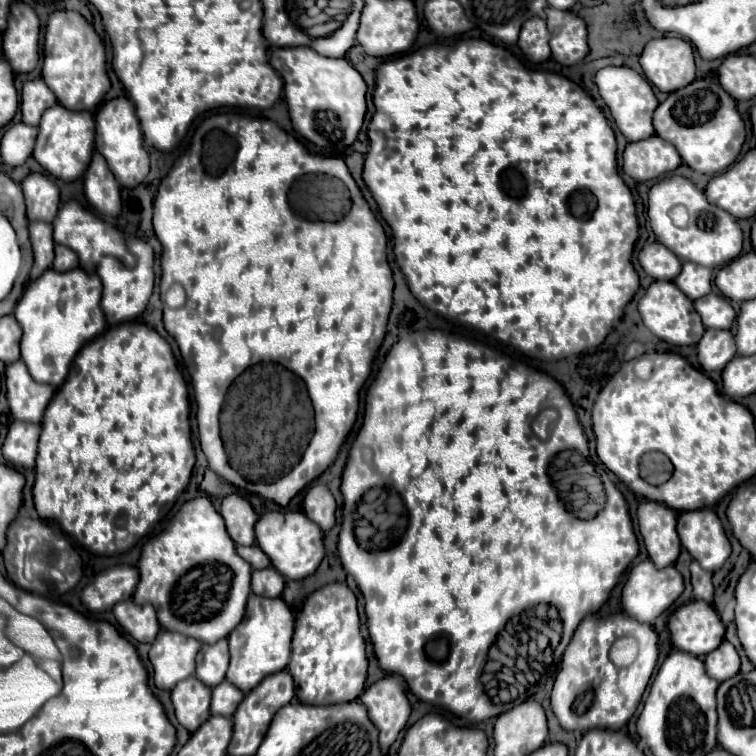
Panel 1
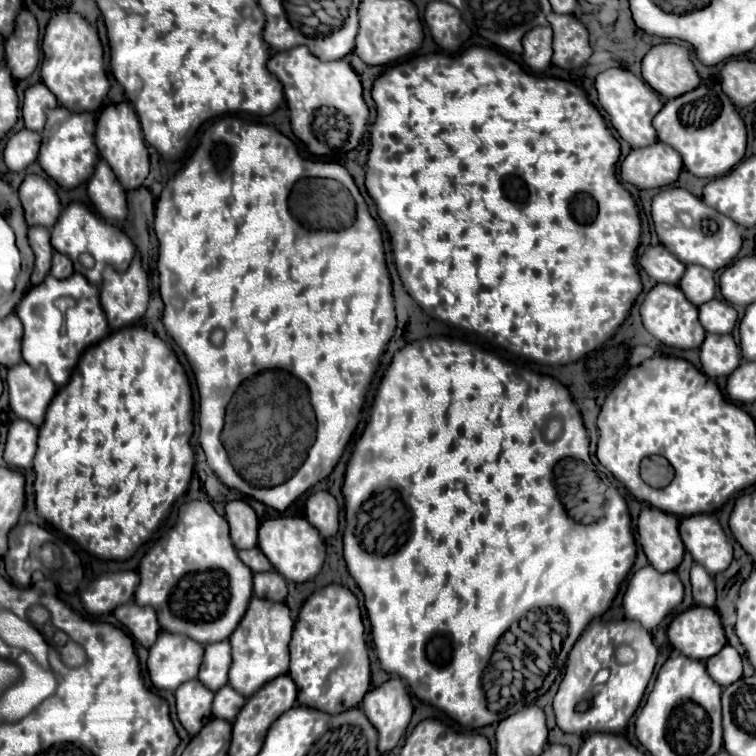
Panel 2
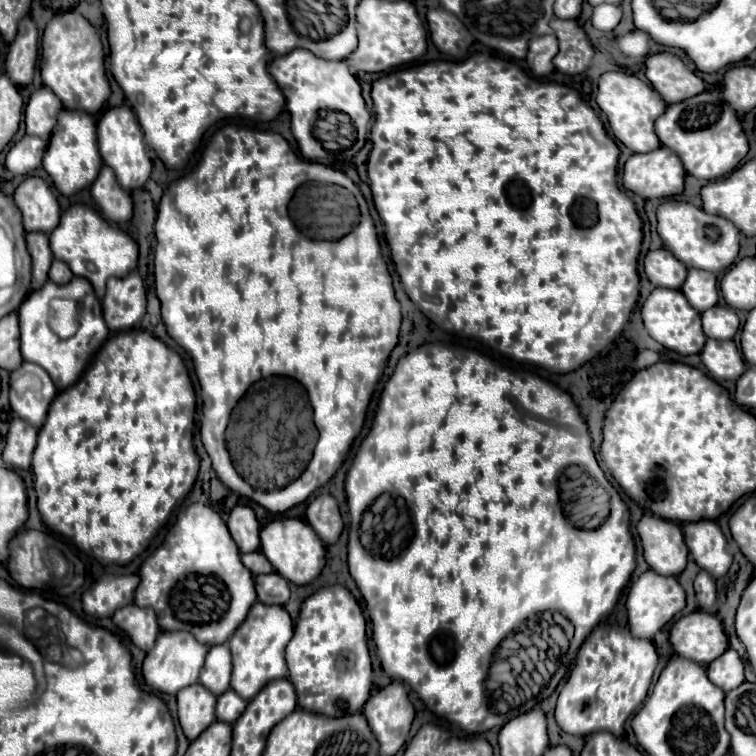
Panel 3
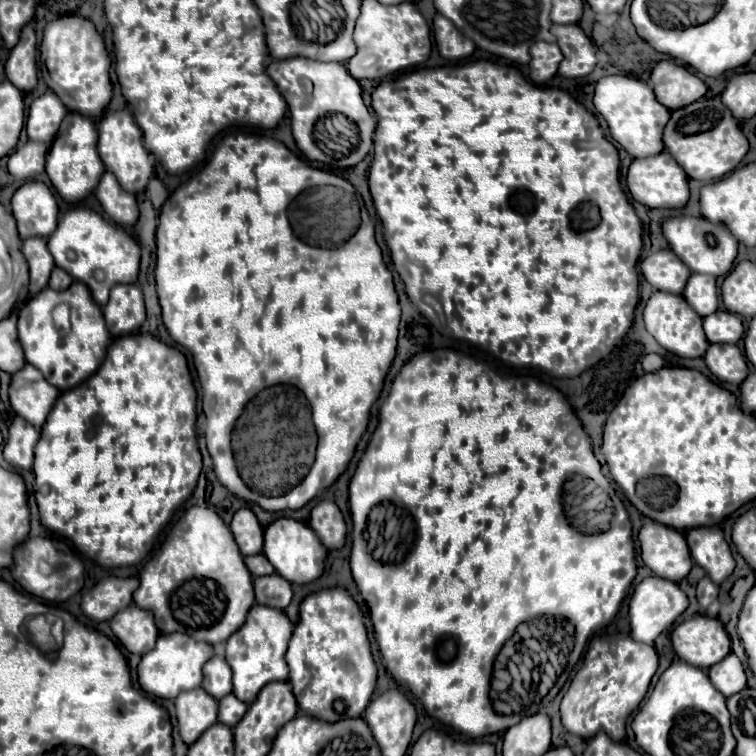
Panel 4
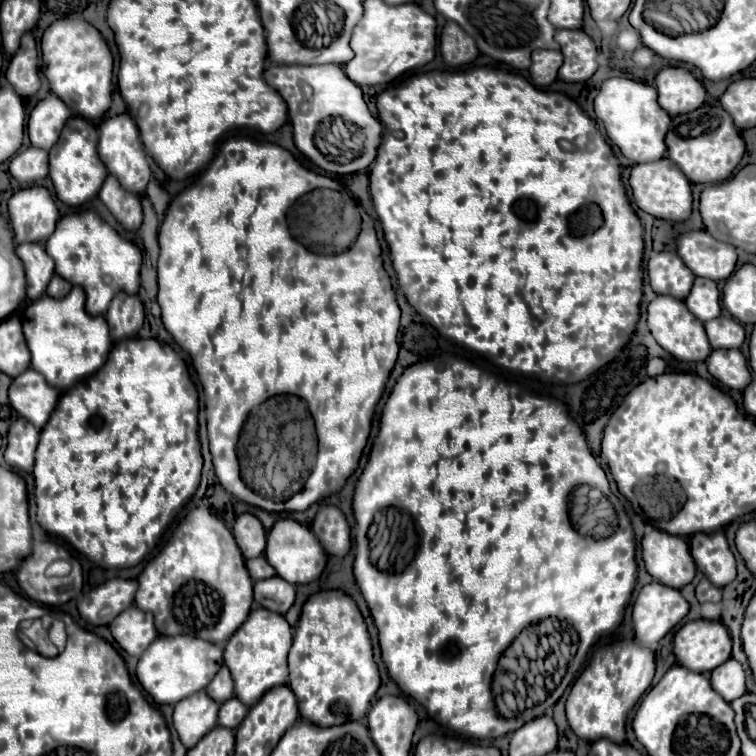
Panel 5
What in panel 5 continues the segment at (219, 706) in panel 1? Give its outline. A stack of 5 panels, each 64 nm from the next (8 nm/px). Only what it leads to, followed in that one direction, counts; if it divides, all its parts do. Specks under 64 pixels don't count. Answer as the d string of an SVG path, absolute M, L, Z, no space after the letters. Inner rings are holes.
M230 698L228 702L224 702L220 706L220 712L218 712L218 724L224 726L224 728L238 728L240 726L240 720L244 720L248 708L238 700L238 698Z

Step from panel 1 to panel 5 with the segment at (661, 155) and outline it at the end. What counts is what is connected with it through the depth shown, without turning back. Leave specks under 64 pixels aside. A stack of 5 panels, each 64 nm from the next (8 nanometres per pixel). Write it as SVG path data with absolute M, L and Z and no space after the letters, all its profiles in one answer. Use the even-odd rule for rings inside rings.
M662 158L648 164L638 164L632 168L630 186L634 194L634 202L640 210L654 218L662 218L668 222L686 222L692 214L692 188L688 178L676 168L670 158Z

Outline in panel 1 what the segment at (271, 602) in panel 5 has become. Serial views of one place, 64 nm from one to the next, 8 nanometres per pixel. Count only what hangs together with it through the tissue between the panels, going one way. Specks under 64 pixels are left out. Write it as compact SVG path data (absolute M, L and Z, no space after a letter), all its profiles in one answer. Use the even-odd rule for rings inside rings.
M274 568L254 570L252 572L252 592L258 596L278 598L284 590L284 578Z

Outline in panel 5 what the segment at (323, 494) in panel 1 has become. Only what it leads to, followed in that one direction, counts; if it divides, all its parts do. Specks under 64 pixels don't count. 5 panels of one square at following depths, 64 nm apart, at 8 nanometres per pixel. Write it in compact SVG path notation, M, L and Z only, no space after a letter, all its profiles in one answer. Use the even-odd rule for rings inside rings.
M322 506L312 522L312 532L326 554L344 558L350 550L350 526L336 506Z

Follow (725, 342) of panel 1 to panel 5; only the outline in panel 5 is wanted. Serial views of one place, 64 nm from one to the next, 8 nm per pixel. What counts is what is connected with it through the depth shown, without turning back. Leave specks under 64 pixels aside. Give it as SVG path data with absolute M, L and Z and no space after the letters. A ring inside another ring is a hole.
M714 350L708 360L708 372L726 388L742 392L750 380L752 374L748 370L746 358L740 350Z

